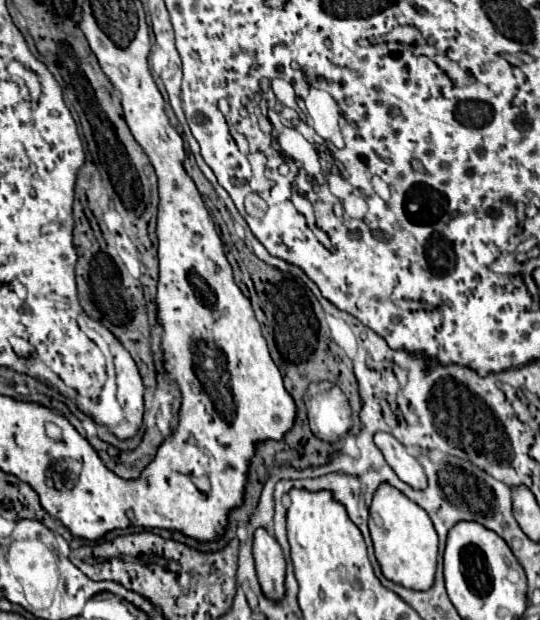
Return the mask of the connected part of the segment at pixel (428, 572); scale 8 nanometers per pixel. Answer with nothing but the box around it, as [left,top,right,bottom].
[370,484,438,590]

